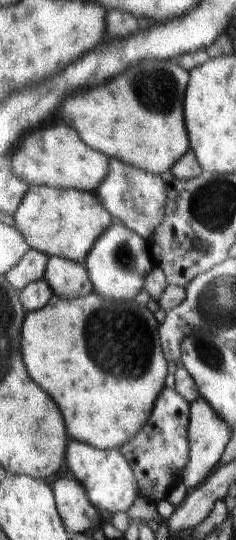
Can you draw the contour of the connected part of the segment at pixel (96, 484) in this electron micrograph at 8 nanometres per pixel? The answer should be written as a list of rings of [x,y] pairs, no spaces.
[[[80,440],[69,441],[67,449],[68,459],[65,465],[83,485],[90,503],[101,512],[108,511],[112,514],[127,512],[138,497],[139,484],[138,480],[134,479],[134,469],[124,459],[123,454],[116,448],[101,450]]]

